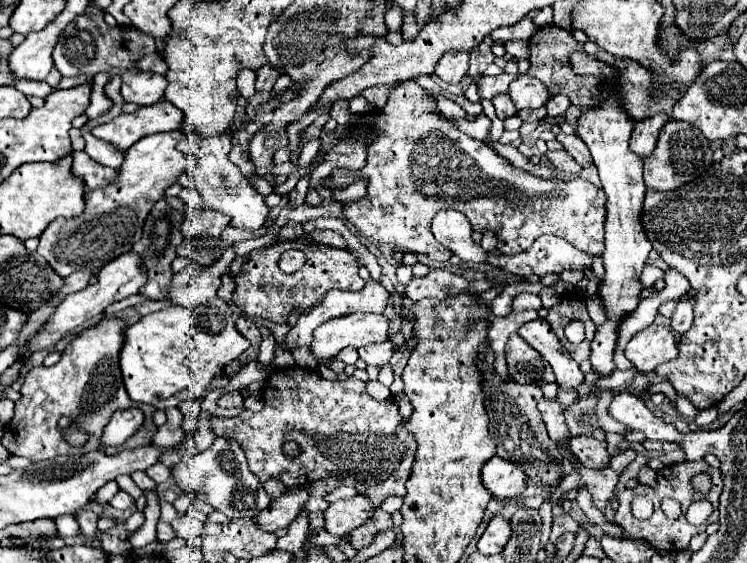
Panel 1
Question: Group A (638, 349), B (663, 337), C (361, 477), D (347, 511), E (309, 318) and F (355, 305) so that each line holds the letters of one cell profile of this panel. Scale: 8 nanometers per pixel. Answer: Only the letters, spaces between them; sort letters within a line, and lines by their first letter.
A B
C
D
E F

